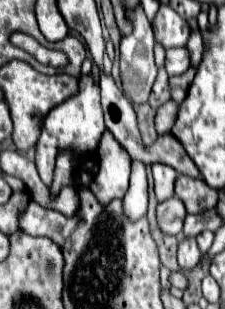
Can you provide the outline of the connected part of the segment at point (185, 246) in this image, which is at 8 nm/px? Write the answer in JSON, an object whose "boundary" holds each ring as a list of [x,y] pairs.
{"boundary":[[[180,236],[178,238],[178,264],[180,268],[194,268],[202,258],[202,252],[198,250],[198,244],[196,244],[196,238],[184,238]]]}

